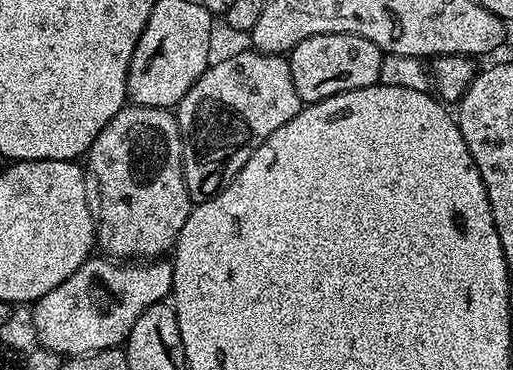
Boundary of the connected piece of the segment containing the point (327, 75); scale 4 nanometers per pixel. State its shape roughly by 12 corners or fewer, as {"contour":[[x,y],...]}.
{"contour":[[350,33],[303,39],[287,60],[312,103],[378,84],[382,56]]}

